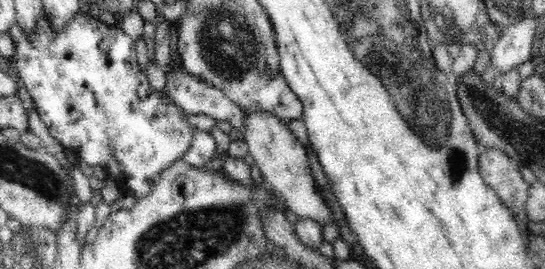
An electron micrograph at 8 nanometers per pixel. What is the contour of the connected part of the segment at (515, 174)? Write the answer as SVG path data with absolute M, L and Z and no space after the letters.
M488 149L479 156L479 172L498 198L517 217L523 217L529 187L522 172L509 155L499 149Z

